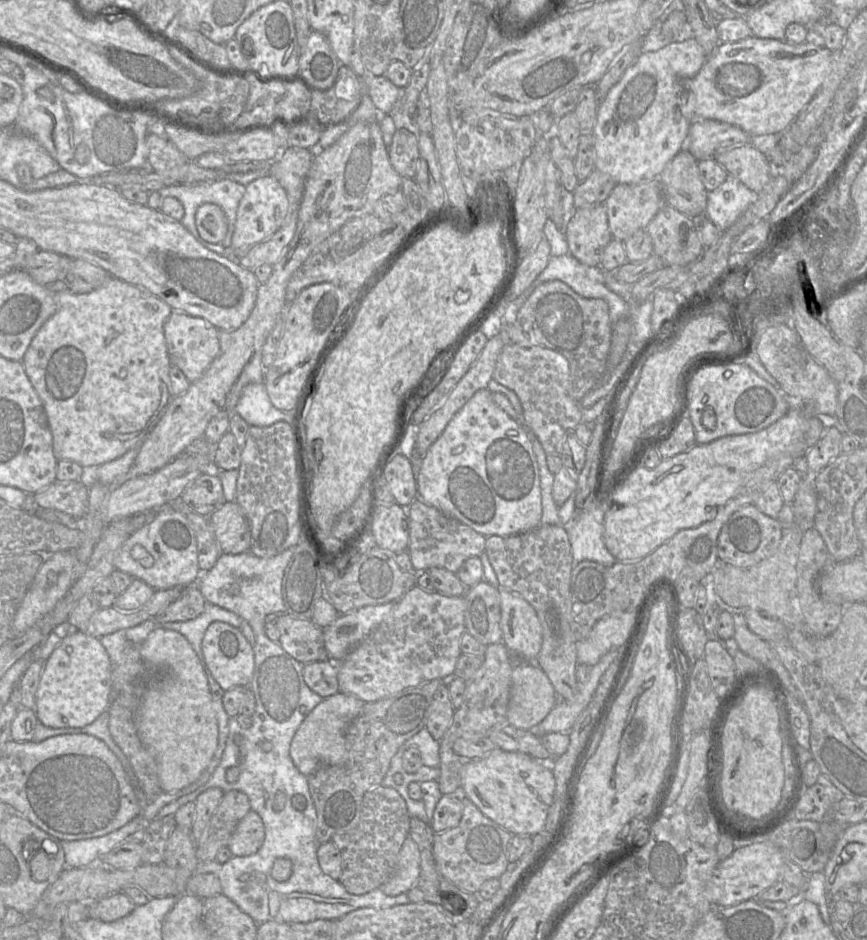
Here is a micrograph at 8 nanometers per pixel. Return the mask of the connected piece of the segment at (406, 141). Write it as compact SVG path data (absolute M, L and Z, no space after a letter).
M406 128L397 129L388 147L388 155L394 170L402 178L414 179L418 169L418 137Z

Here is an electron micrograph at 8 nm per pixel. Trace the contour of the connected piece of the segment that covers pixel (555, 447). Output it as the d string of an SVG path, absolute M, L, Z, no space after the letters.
M517 319L516 323L502 323L499 336L503 347L496 362L493 379L517 395L523 408L523 425L537 437L546 454L560 456L566 435L574 431L581 422L580 402L577 403L569 394L570 368L567 359L554 350L531 342Z

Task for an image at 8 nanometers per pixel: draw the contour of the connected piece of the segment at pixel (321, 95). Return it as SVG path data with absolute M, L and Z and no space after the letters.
M338 74L330 89L311 89L311 118L322 127L345 121L365 93L360 77Z

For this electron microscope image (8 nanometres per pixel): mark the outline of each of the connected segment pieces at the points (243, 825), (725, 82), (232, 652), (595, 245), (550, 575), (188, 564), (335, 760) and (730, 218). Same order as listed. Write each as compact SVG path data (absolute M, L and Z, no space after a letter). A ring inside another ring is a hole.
M253 810L238 822L227 847L233 856L250 856L258 852L265 839L264 824L260 816Z
M750 36L733 43L719 43L693 78L680 79L683 89L695 95L695 119L710 119L737 126L750 136L780 134L787 130L814 98L833 69L838 52L804 42L791 44Z
M212 622L205 631L201 649L209 671L224 691L249 686L254 672L254 652L238 628L224 622Z
M604 203L577 208L572 217L566 222L563 232L569 254L584 265L600 266L602 253L612 239Z
M540 524L527 532L486 537L485 552L499 586L519 594L535 609L542 626L542 644L535 663L545 672L557 695L564 700L578 693L576 640L569 625L572 548L563 525Z
M169 507L156 511L149 523L128 537L116 552L113 565L116 570L145 582L155 590L196 584L203 572L198 567L196 536L193 529L182 513ZM135 545L143 546L153 557L154 563L151 567L144 567L131 556L130 551Z
M342 692L324 698L303 720L293 736L289 754L297 769L305 776L321 766L337 766L346 762L346 734L350 724L361 713L365 702Z
M728 174L717 189L708 192L704 215L723 232L731 227L757 198L757 193Z

